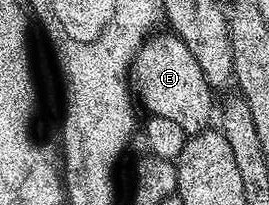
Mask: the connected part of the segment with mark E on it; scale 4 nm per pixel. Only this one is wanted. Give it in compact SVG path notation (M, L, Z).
M176 34L155 35L144 40L130 66L130 87L139 106L144 106L148 115L166 117L182 125L185 133L205 130L209 126L208 114L214 111L213 88L199 68L198 61Z

